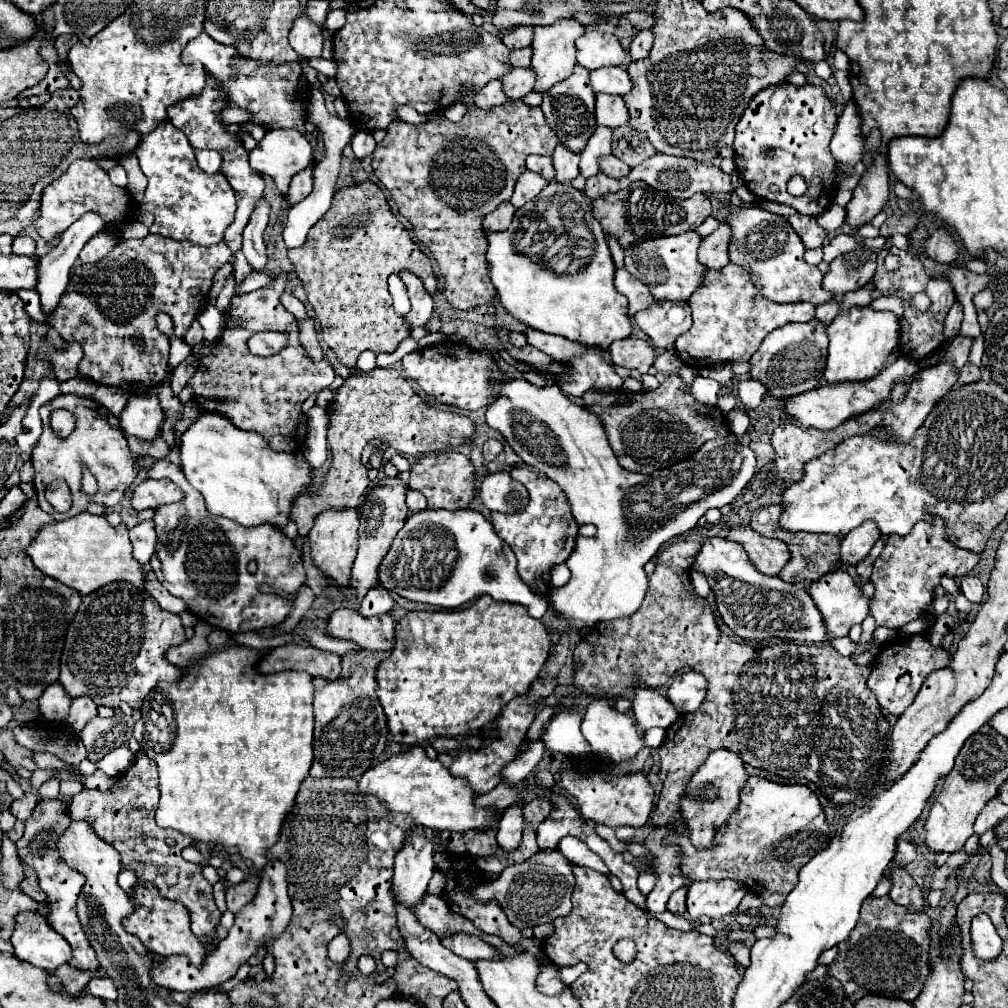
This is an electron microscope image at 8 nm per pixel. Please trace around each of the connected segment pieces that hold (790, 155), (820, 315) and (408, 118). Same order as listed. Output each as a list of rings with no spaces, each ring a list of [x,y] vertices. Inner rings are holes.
[[[782,83],[782,87],[768,87],[766,91],[760,91],[750,101],[750,107],[744,111],[736,127],[734,161],[740,179],[760,199],[790,205],[798,213],[812,217],[820,215],[836,195],[836,185],[832,181],[836,171],[828,147],[836,129],[836,121],[836,109],[822,87],[794,87],[792,83]],[[774,89],[784,89],[782,105],[774,103]],[[766,149],[774,149],[774,155],[766,157]],[[792,175],[802,175],[806,179],[808,191],[802,197],[794,197],[786,191],[786,181]],[[770,185],[776,185],[778,193],[772,193]]]
[[[826,303],[826,305],[816,309],[816,319],[822,321],[824,325],[830,325],[836,319],[838,313],[840,313],[840,305],[838,303]]]
[[[403,105],[403,106],[397,107],[396,114],[402,121],[410,124],[414,124],[414,125],[418,125],[428,120],[427,115],[419,114],[410,105]]]

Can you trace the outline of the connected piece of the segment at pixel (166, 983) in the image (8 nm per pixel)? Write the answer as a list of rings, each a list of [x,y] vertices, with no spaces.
[[[268,861],[256,897],[236,915],[234,927],[228,931],[228,937],[218,943],[218,947],[206,957],[206,963],[198,969],[188,959],[182,957],[168,957],[162,963],[156,963],[152,969],[154,983],[170,989],[170,991],[204,991],[212,989],[236,975],[236,971],[264,945],[278,939],[290,923],[292,917],[292,901],[288,897],[288,877],[286,867],[282,861]]]

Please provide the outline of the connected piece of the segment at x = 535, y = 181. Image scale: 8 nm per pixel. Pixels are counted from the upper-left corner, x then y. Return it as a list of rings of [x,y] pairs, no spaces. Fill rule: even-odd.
[[[524,171],[518,181],[516,181],[516,187],[514,187],[514,195],[510,197],[510,203],[518,209],[522,207],[526,201],[534,199],[544,187],[548,185],[548,179],[544,179],[542,175],[536,175],[534,171]]]

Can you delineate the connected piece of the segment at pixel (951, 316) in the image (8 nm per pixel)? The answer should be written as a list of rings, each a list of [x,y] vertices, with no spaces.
[[[956,299],[956,303],[952,305],[950,313],[948,313],[946,319],[944,319],[944,335],[946,335],[948,341],[958,335],[960,323],[962,323],[962,303]]]

